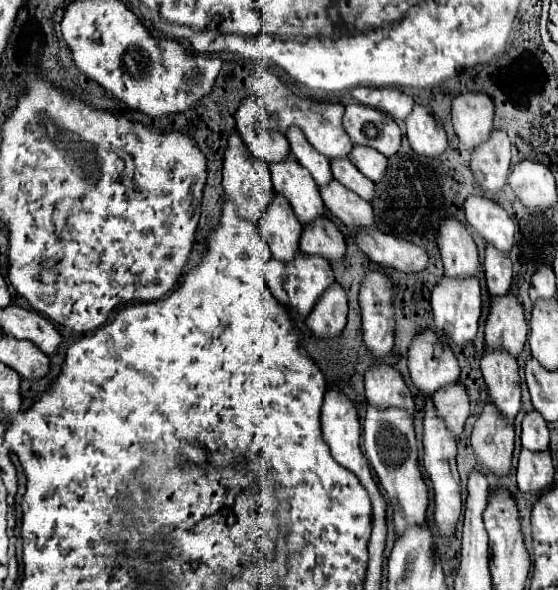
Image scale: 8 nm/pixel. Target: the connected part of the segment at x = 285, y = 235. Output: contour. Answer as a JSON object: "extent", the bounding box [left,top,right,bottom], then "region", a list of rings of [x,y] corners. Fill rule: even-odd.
{"extent":[259,193,303,261],"region":[[[273,193],[273,199],[263,211],[263,221],[259,229],[275,259],[289,261],[295,257],[303,225],[295,219],[293,207],[283,195]]]}

